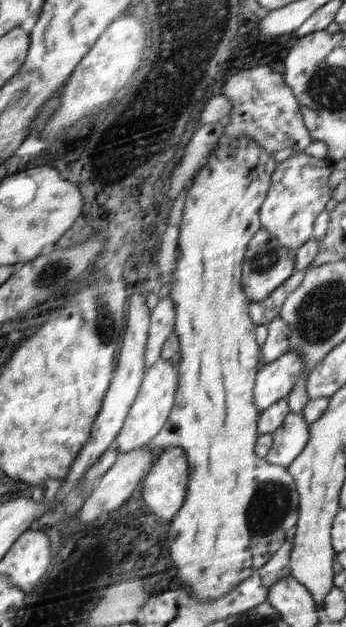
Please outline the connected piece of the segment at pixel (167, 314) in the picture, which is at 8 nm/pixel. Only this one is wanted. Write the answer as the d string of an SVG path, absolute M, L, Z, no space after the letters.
M170 296L159 300L152 312L151 337L148 340L146 350L146 364L148 367L161 358L164 343L167 342L168 337L174 334L175 319L177 318L176 306L172 304Z

